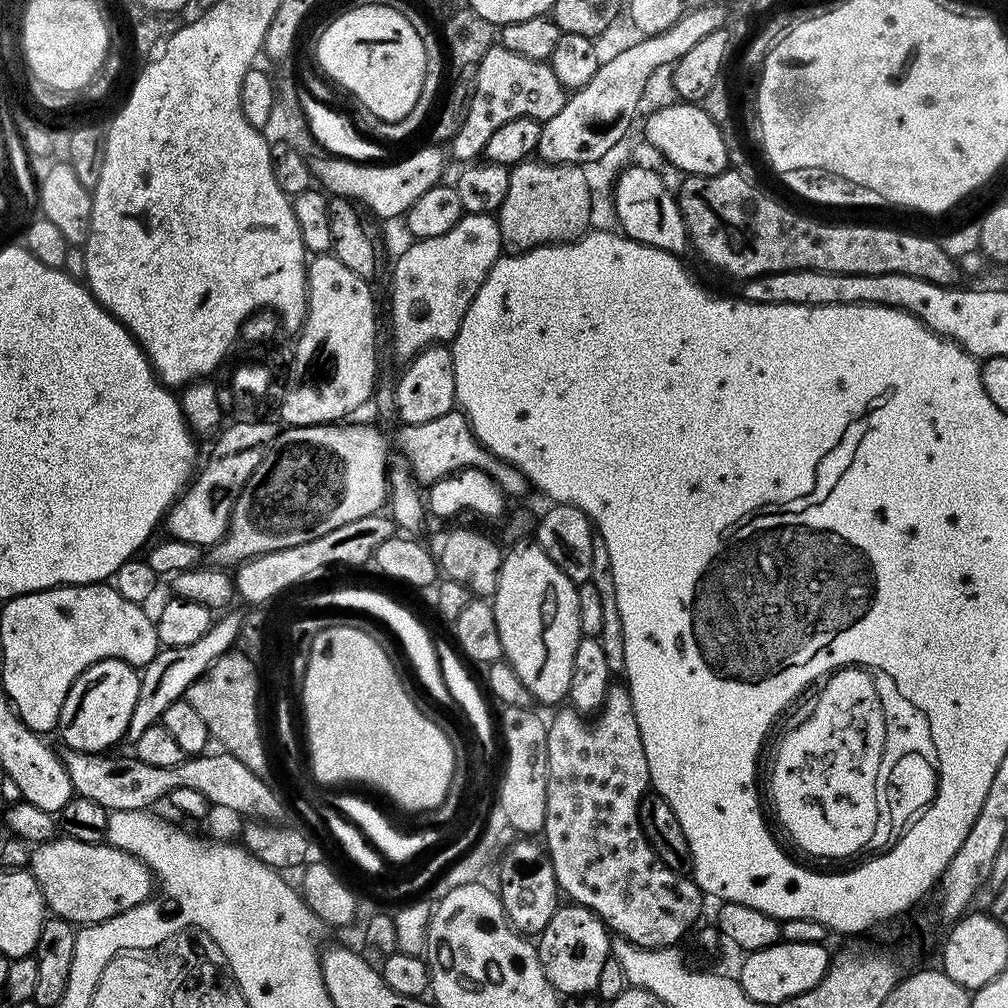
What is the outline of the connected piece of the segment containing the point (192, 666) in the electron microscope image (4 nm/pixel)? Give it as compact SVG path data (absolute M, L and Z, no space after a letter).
M233 610L223 613L219 621L213 621L211 626L198 638L196 642L180 647L163 647L156 656L141 671L138 699L135 702L134 712L130 718L126 738L129 743L135 742L142 736L142 731L157 723L166 708L181 699L196 680L214 661L231 651L240 635L240 626L243 615Z

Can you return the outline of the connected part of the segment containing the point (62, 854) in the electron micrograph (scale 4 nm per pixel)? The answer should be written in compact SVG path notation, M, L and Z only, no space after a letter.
M55 838L39 845L31 853L30 871L44 895L47 911L53 917L68 920L73 926L100 924L115 916L122 916L126 910L146 902L154 892L154 877L145 864L120 848L111 844L91 844L67 838Z

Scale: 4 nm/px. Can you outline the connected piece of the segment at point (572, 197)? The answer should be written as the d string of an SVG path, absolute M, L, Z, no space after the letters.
M536 158L523 160L510 171L510 186L502 201L496 221L502 234L502 249L509 256L517 256L544 244L567 244L580 239L589 231L592 220L592 184L579 164L550 164Z

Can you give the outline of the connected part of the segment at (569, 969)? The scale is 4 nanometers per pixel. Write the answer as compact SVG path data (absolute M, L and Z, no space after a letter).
M561 903L554 918L550 918L546 930L538 933L536 944L540 969L546 974L553 992L561 997L595 992L598 977L602 975L602 966L606 966L610 958L612 942L609 927L600 921L598 914L580 904Z

